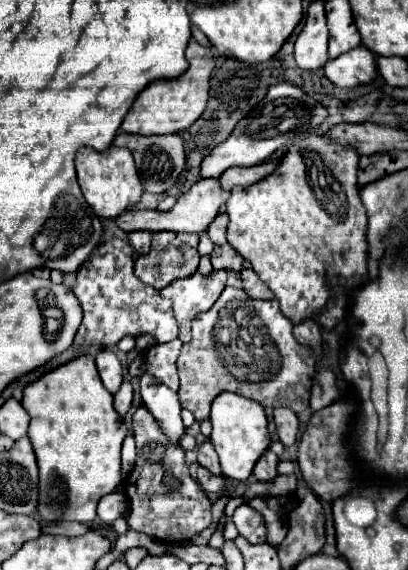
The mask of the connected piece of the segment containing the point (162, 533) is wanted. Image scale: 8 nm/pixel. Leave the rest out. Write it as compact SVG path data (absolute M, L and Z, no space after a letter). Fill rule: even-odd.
M140 407L134 413L134 437L138 445L138 459L124 483L124 491L130 499L130 513L126 517L130 529L168 543L190 541L212 521L212 503L208 495L190 477L184 451L168 441L146 407Z

